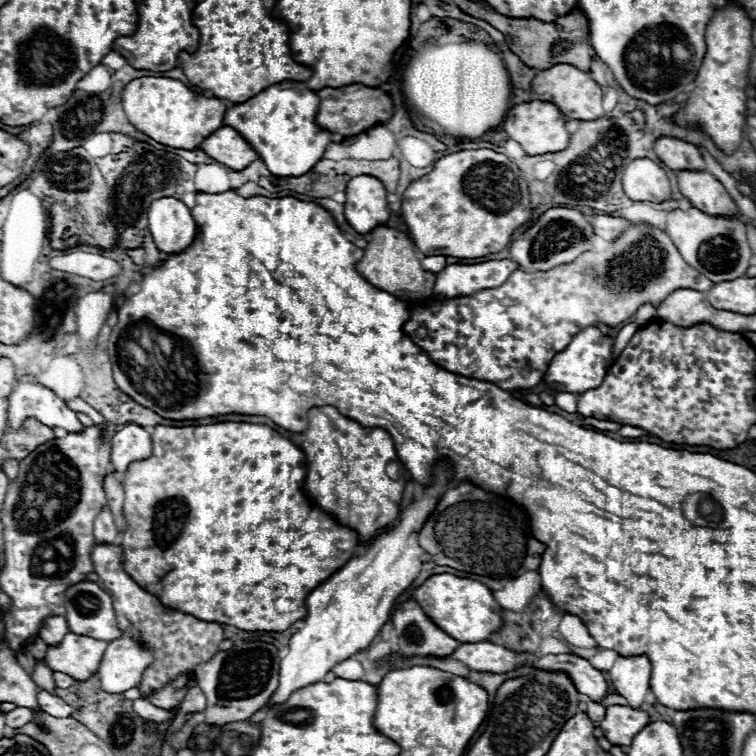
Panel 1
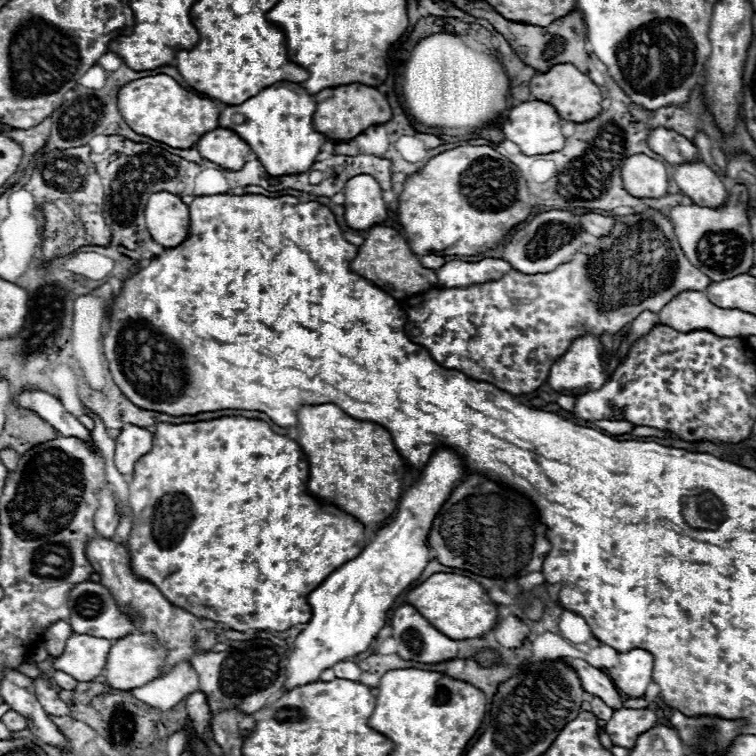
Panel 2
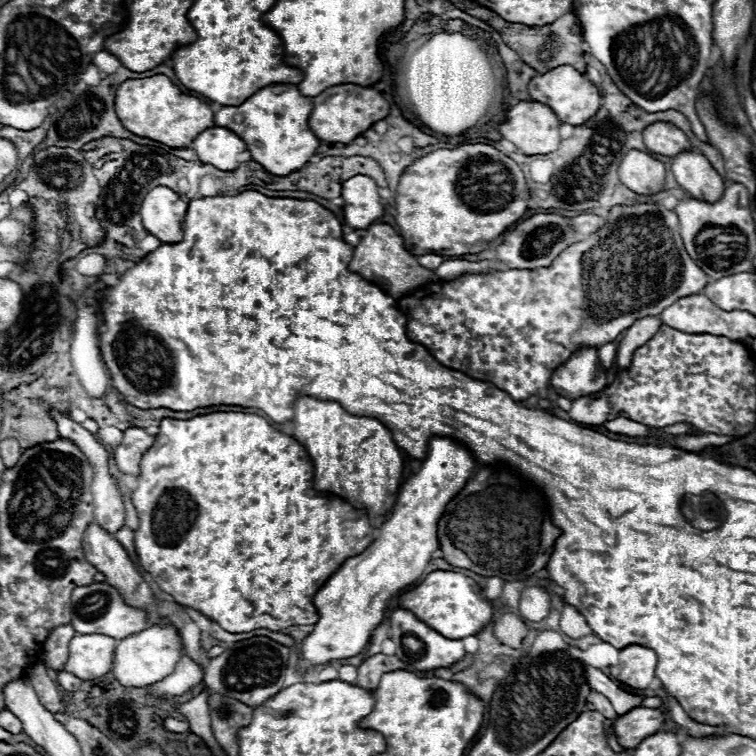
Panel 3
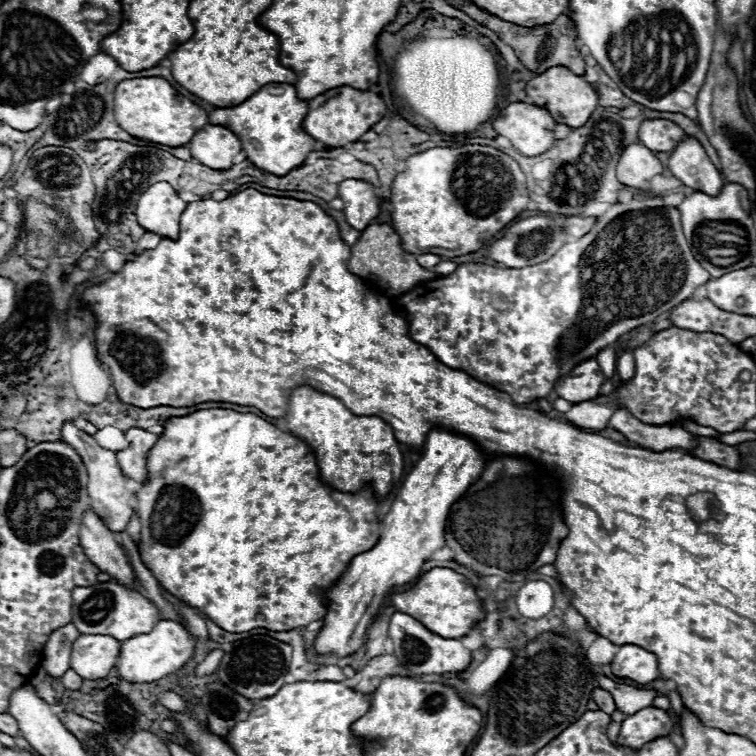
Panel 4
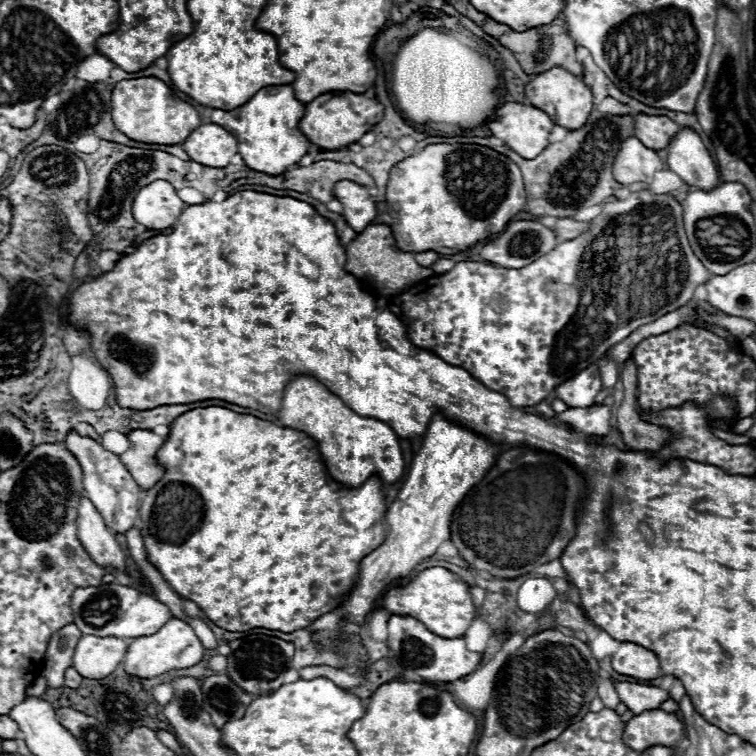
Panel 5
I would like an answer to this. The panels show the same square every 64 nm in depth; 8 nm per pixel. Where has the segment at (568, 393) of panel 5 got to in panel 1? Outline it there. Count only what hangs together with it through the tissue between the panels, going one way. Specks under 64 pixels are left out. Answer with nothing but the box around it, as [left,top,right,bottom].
[544,328,614,394]

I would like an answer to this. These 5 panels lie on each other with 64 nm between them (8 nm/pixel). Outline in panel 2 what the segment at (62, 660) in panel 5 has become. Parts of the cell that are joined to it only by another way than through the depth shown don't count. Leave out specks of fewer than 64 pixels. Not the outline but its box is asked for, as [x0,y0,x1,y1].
[44,620,72,658]

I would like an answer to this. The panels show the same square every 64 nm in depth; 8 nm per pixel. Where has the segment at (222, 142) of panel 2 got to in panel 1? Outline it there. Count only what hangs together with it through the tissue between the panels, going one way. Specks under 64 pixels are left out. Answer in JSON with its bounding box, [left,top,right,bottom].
[198,126,258,170]

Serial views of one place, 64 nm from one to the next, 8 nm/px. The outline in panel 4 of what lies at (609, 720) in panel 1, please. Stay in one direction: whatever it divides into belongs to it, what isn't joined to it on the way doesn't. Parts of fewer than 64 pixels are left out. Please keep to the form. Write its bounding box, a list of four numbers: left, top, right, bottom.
[618,708,676,750]

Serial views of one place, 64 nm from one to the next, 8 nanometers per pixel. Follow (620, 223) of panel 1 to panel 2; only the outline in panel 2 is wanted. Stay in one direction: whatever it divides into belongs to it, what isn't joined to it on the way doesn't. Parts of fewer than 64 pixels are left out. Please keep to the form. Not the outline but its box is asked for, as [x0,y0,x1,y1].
[580,214,614,236]

